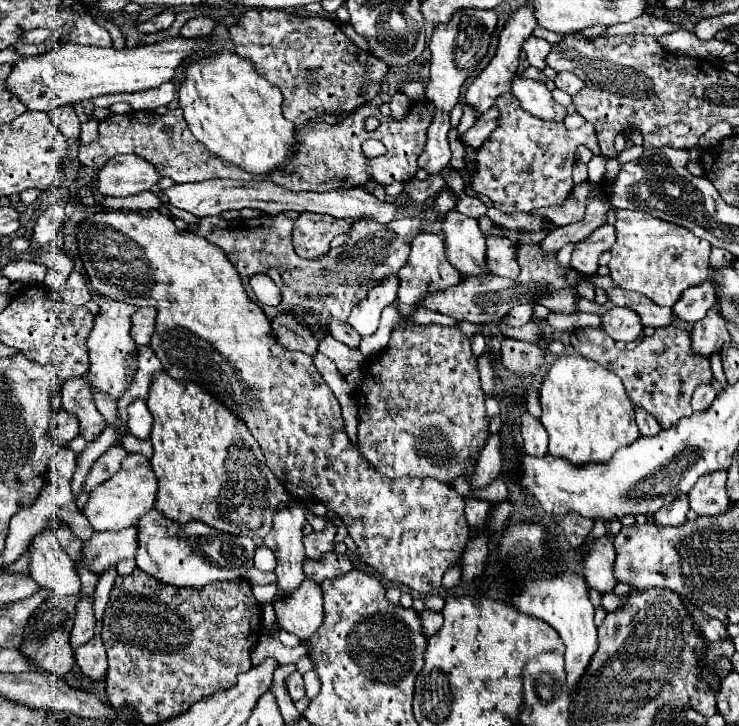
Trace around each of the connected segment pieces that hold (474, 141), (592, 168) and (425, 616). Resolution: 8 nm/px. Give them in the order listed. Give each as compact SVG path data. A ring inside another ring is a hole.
M492 107L490 111L486 111L486 113L482 113L478 119L476 119L476 123L460 137L460 143L464 145L464 147L472 147L474 151L478 151L480 147L482 147L482 143L490 137L490 133L494 131L494 125L498 125L496 123L496 117L498 117L498 111L496 111L496 107Z
M596 155L588 163L588 181L592 185L598 185L602 181L602 177L606 173L606 163L608 163L608 157L606 155Z
M424 609L424 611L420 613L420 617L422 617L422 625L424 625L424 629L428 631L428 635L434 635L434 631L438 631L440 625L442 625L442 613Z

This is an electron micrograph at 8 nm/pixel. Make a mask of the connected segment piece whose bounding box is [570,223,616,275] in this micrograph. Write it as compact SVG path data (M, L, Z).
M602 225L598 227L590 237L580 241L572 253L570 267L594 275L598 271L598 259L604 251L610 251L612 245L616 243L616 233L614 225Z

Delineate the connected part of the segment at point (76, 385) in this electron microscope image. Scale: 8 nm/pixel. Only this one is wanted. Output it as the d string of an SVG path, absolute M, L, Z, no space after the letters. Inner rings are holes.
M68 379L62 385L62 407L64 411L70 411L70 415L76 415L80 421L80 435L90 443L94 441L102 429L104 429L104 417L94 405L90 387L86 379Z

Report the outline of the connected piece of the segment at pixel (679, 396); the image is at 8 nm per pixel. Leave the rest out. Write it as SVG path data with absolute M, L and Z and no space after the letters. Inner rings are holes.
M680 327L656 329L652 337L644 337L642 343L626 349L618 349L614 339L610 339L602 329L574 329L570 333L570 345L578 355L590 357L604 369L618 375L630 401L654 415L664 429L670 429L674 423L678 423L678 419L692 415L690 397L694 389L700 383L712 381L710 359L692 349L690 333Z

